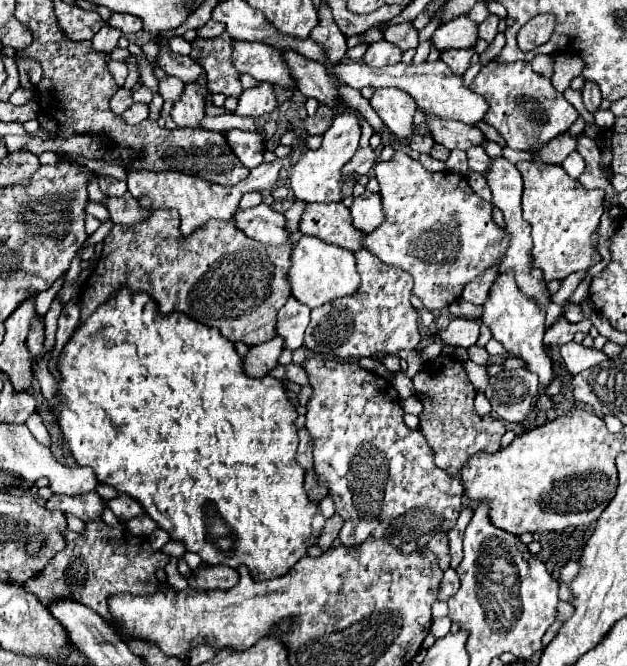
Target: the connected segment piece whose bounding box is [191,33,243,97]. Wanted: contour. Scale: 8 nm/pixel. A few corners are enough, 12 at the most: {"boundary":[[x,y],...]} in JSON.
{"boundary":[[229,35],[197,37],[191,57],[207,73],[207,89],[239,97]]}

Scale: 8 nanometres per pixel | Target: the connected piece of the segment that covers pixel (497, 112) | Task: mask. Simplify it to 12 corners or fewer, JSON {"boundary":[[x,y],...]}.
{"boundary":[[491,61],[469,89],[511,149],[565,133],[577,109],[527,61]]}

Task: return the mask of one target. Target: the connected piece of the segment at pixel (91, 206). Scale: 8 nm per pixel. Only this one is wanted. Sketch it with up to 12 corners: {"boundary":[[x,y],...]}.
{"boundary":[[89,200],[86,212],[100,222],[109,218],[109,212],[102,204]]}

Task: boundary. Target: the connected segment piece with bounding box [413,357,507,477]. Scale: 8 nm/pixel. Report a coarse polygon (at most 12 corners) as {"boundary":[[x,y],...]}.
{"boundary":[[455,357],[413,377],[419,431],[437,467],[459,477],[495,453],[507,427],[477,417],[475,387]]}

